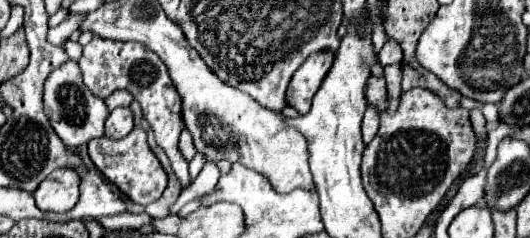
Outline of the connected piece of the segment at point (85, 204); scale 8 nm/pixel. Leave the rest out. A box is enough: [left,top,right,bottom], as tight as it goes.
[45,165,126,222]

